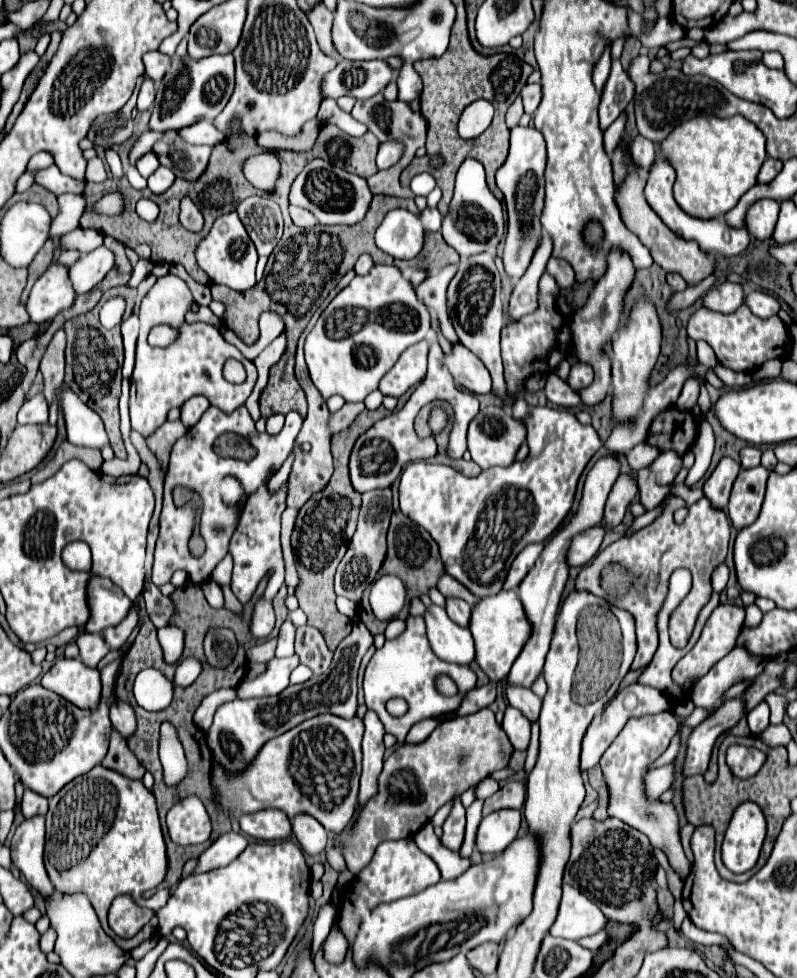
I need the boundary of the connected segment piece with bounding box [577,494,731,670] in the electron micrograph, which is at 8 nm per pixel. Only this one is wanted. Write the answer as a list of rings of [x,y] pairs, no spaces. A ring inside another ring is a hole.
[[[673,494],[665,496],[663,500],[663,512],[643,530],[635,532],[633,536],[627,536],[623,540],[613,542],[611,546],[607,546],[605,550],[601,550],[577,576],[577,588],[579,590],[589,590],[591,594],[599,594],[603,598],[609,598],[613,604],[623,606],[625,610],[629,610],[635,618],[637,624],[637,656],[633,660],[633,670],[645,668],[651,660],[653,654],[657,650],[657,612],[661,608],[661,602],[665,600],[667,594],[667,580],[671,576],[671,572],[675,568],[687,568],[693,576],[693,586],[691,586],[691,594],[697,594],[697,600],[703,600],[703,606],[709,600],[711,594],[711,574],[713,570],[725,562],[727,556],[727,544],[729,544],[729,518],[723,510],[715,510],[711,508],[707,498],[697,500],[695,504],[687,506],[683,498],[677,498]],[[679,508],[687,508],[687,518],[677,524],[673,520],[675,510]],[[611,564],[619,564],[619,566],[627,566],[629,570],[629,586],[625,592],[617,592],[615,596],[611,596],[603,586],[603,570],[605,566]]]

